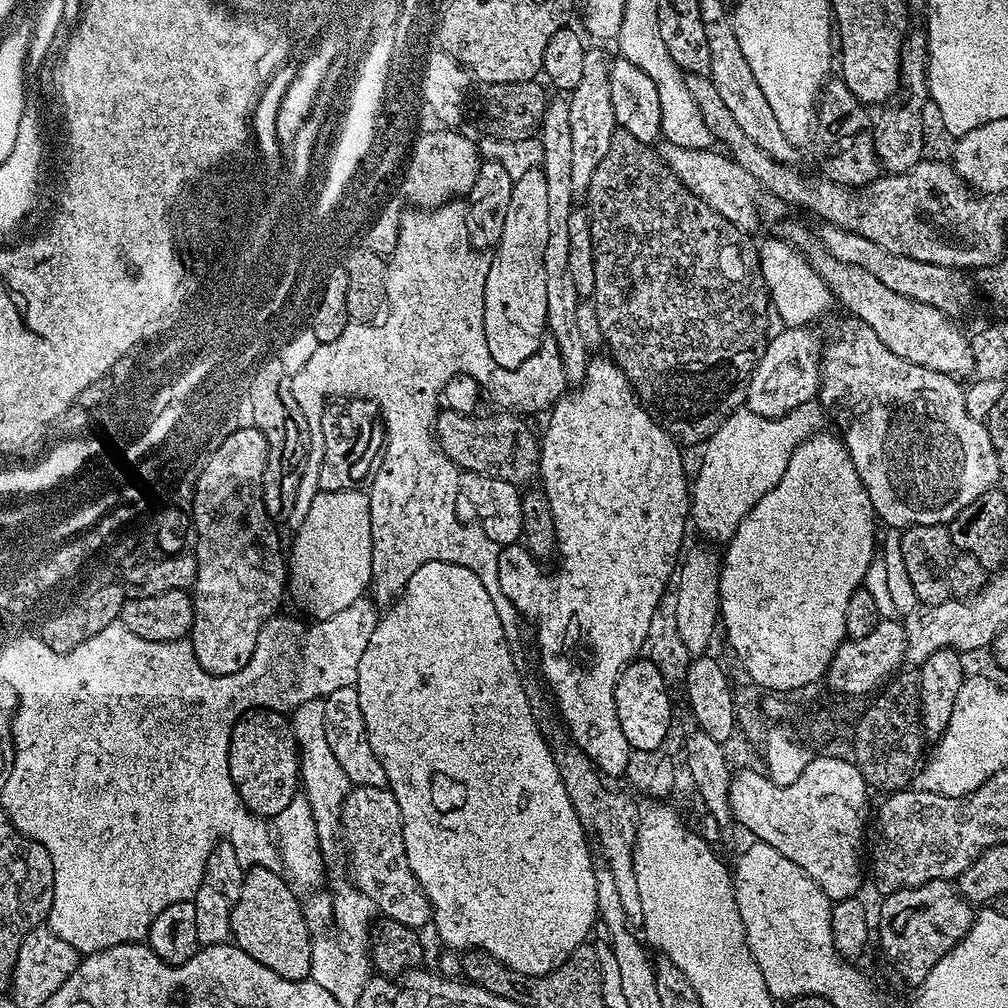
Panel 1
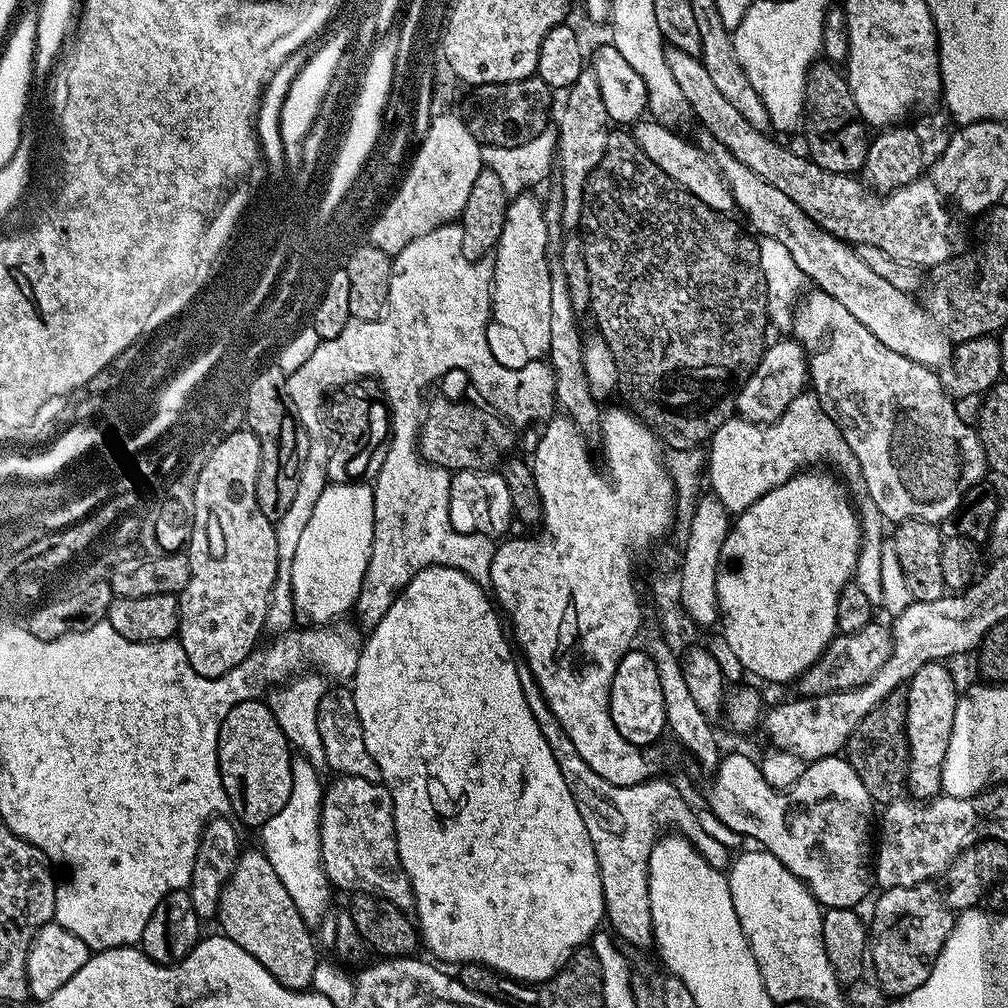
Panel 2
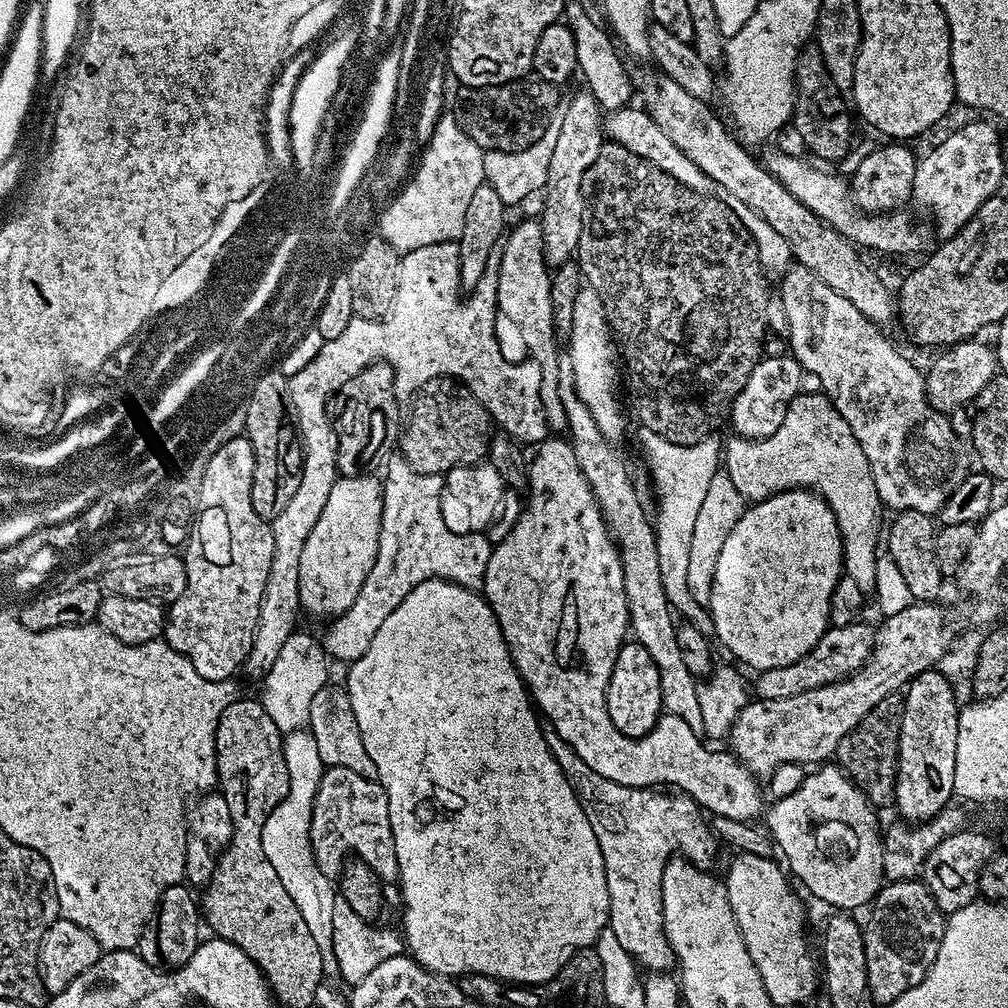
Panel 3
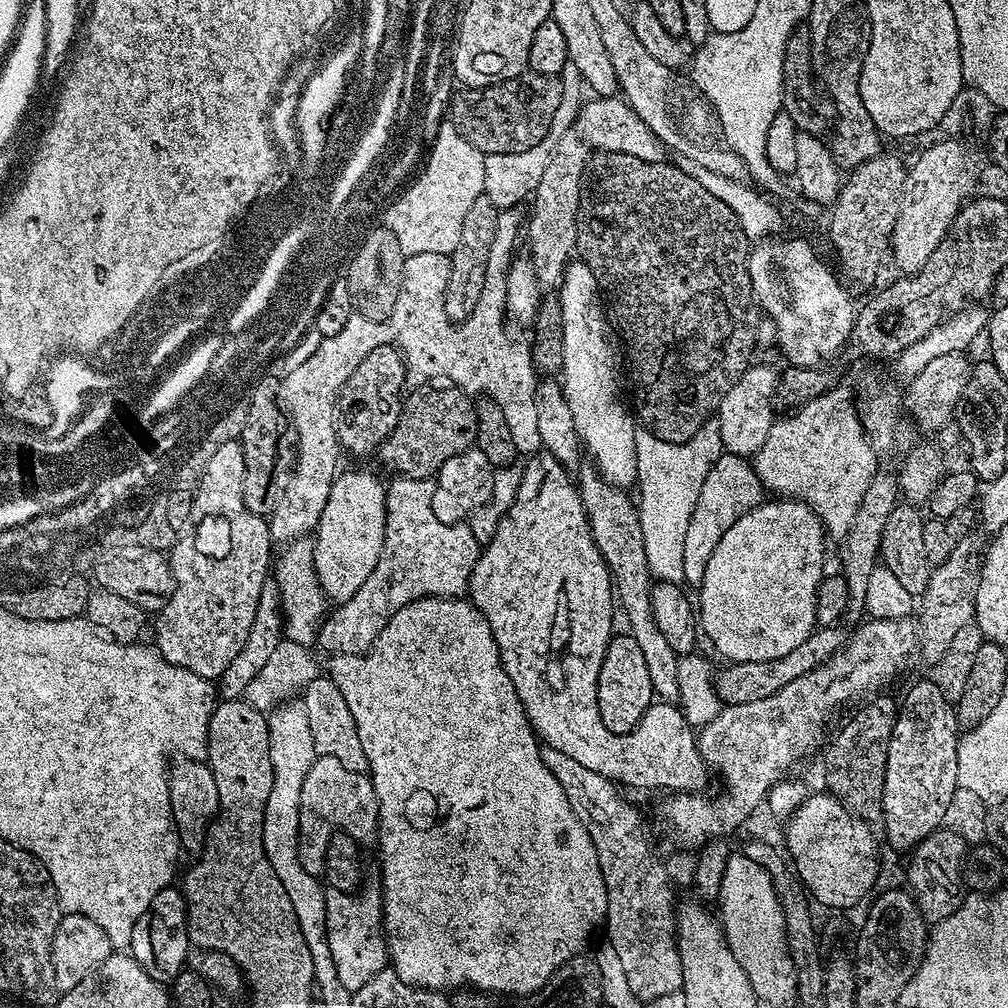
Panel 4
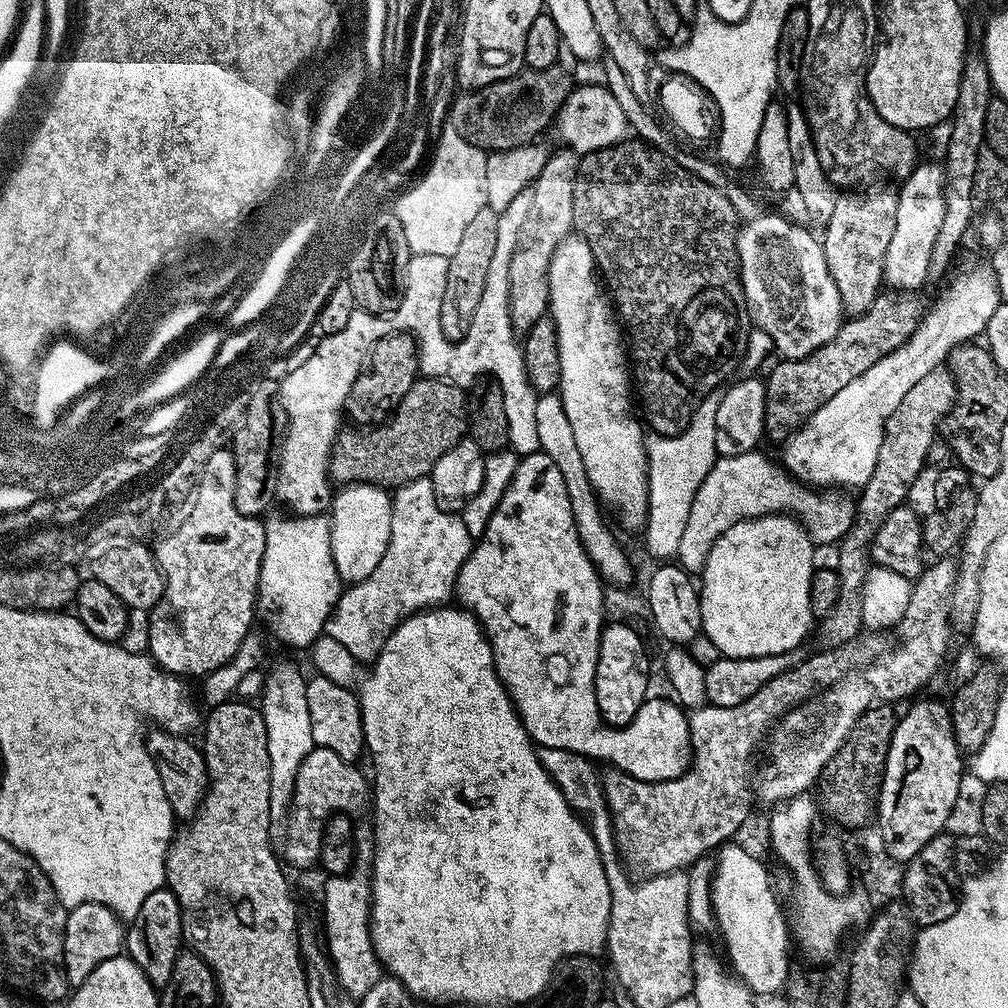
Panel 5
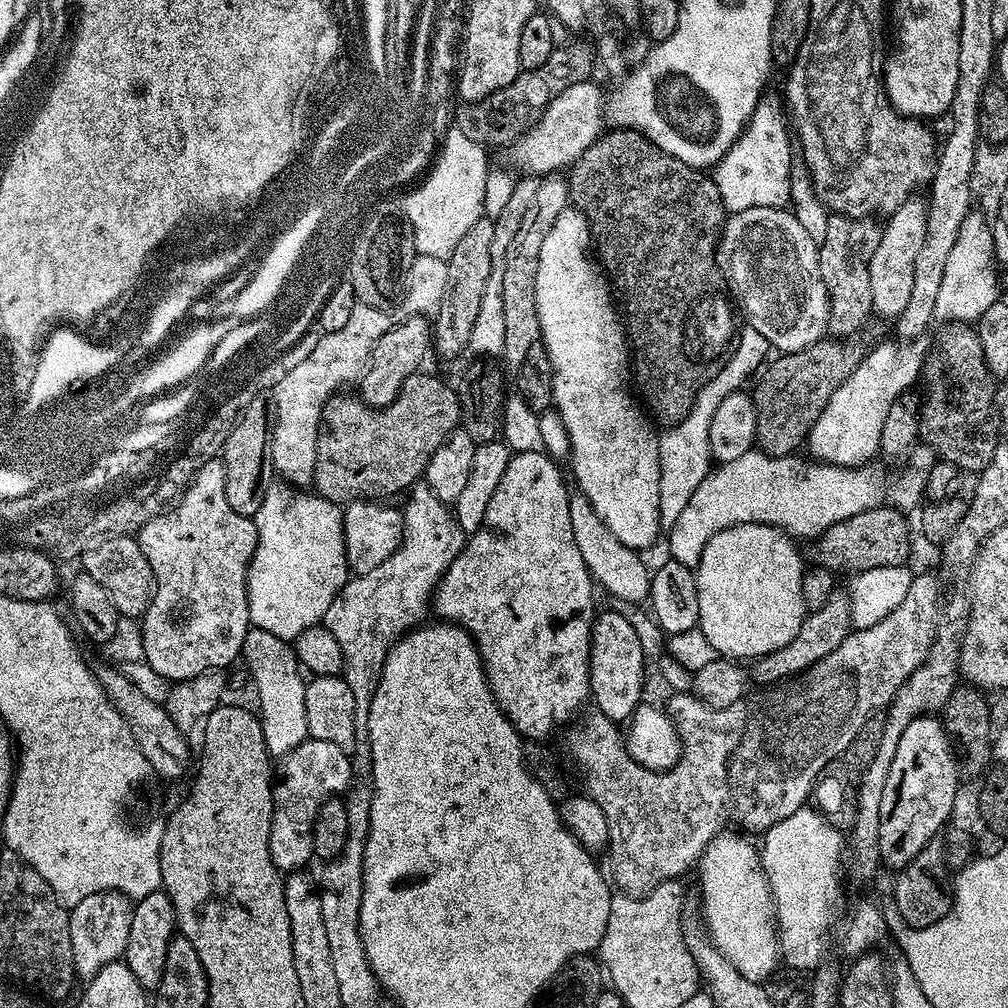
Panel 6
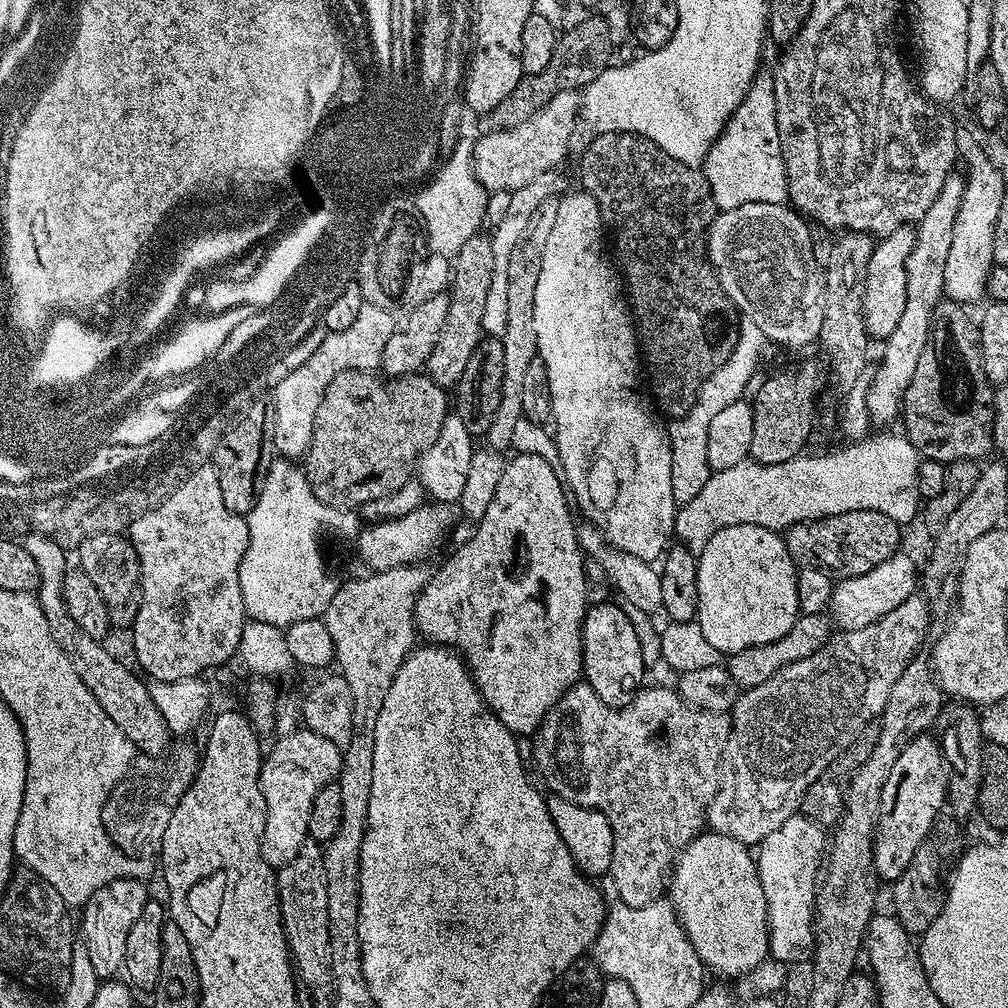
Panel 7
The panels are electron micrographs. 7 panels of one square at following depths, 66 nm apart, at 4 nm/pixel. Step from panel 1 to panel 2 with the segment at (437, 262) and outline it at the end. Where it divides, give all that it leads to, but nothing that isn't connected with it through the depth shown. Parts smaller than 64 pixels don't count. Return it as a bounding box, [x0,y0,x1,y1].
[286,222,496,630]

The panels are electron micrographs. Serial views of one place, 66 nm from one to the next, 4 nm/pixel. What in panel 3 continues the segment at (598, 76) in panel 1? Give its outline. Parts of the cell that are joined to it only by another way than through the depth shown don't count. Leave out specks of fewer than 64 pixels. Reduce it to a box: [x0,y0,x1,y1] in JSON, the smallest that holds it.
[538,90,606,266]

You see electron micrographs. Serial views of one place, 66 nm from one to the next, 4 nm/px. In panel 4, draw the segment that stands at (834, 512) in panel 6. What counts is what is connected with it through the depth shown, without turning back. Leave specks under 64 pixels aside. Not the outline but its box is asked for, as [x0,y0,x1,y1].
[682,454,766,586]

